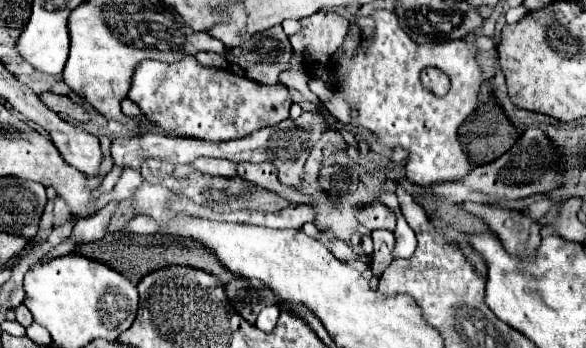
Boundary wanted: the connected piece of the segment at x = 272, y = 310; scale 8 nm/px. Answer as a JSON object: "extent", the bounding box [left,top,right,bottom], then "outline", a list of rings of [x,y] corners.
{"extent":[255,306,279,332],"outline":[[[265,306],[259,316],[257,316],[257,322],[255,326],[263,332],[271,332],[277,324],[277,318],[279,318],[279,306]]]}

